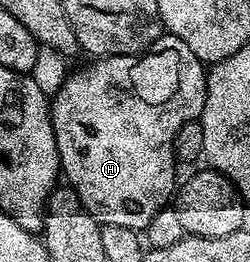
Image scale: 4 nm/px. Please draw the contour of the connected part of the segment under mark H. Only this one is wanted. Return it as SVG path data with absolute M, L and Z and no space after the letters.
M166 33L164 36L156 38L149 45L149 49L142 53L116 54L110 58L94 57L90 62L93 62L90 66L85 66L82 70L75 71L74 74L72 71L51 98L49 115L51 116L51 124L55 132L55 144L59 152L59 160L61 161L61 174L64 181L72 186L73 191L79 196L79 200L85 205L87 212L93 214L96 222L100 222L102 226L119 224L121 228L131 228L141 232L146 229L146 226L151 224L152 218L161 209L170 205L171 199L178 189L179 177L177 178L177 169L179 169L179 163L173 157L175 132L179 128L183 128L183 124L196 122L201 117L203 104L205 103L207 66L206 63L200 62L197 59L195 52L191 52L191 48L187 48L187 44L183 44L183 40L179 40L171 33Z

